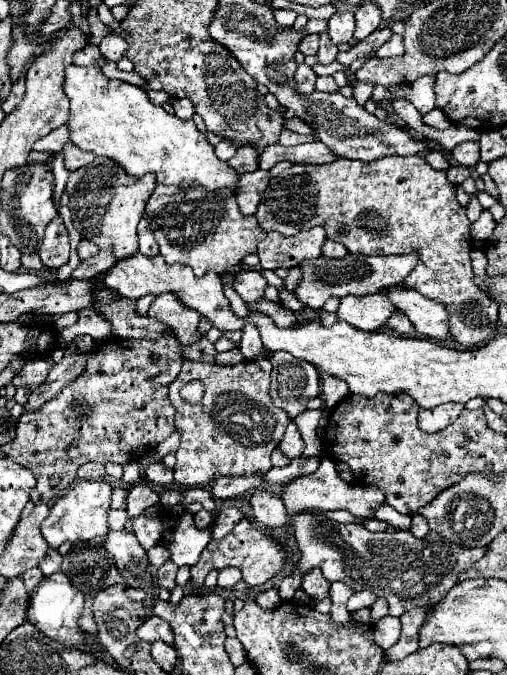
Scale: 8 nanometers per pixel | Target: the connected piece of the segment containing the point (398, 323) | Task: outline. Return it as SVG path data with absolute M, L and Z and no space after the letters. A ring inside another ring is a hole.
M402 312L392 314L392 318L386 322L386 326L388 326L390 330L394 330L396 334L406 334L406 336L412 336L412 334L416 332L414 326L410 324L410 320L408 320Z

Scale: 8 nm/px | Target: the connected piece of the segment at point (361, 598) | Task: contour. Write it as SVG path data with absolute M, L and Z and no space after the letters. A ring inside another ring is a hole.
M352 592L350 600L348 600L348 610L356 612L360 608L370 608L376 598L372 592Z

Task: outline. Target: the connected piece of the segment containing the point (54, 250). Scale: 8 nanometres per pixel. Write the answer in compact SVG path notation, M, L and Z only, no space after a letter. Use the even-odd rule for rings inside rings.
M60 216L54 218L50 222L50 226L46 228L46 234L44 234L44 240L40 244L38 256L42 258L42 262L46 266L52 266L52 268L60 268L62 264L68 262L68 256L70 256L68 230L62 224Z

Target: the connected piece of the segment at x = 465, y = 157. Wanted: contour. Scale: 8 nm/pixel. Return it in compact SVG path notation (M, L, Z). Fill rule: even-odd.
M462 142L458 146L454 146L452 150L452 158L462 164L462 166L474 166L480 160L480 146L476 142Z

